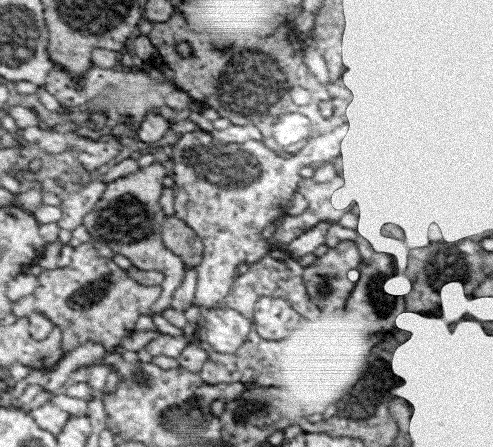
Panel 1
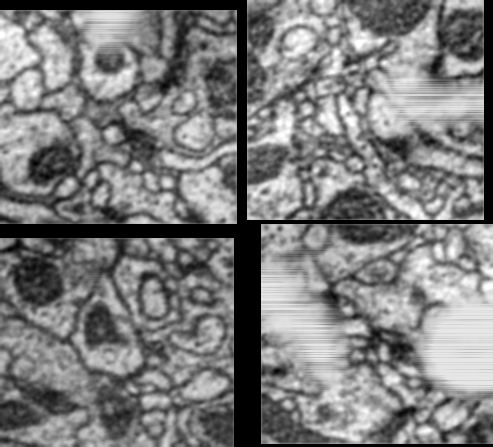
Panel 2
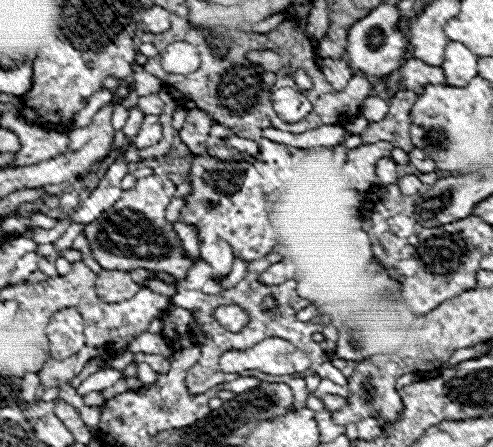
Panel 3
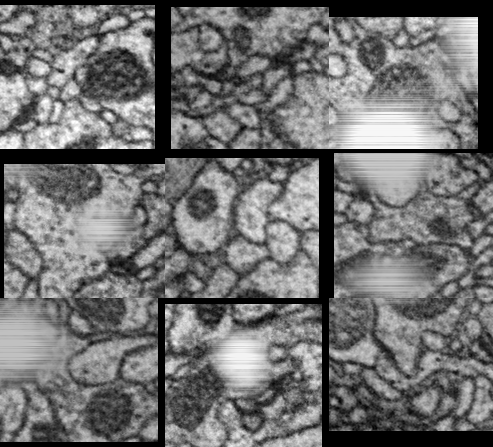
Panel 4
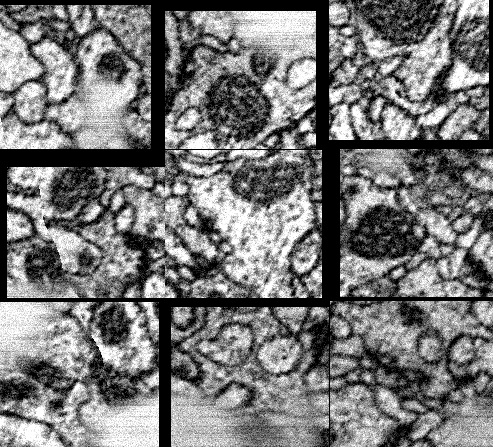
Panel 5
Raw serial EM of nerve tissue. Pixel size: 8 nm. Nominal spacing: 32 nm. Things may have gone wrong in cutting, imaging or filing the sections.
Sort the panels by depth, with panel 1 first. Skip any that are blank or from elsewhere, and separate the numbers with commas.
1, 4, 5, 2, 3

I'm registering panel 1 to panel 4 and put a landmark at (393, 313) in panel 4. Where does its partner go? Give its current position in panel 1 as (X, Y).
(65, 31)

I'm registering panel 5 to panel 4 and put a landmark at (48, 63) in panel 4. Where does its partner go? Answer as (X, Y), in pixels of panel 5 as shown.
(453, 220)

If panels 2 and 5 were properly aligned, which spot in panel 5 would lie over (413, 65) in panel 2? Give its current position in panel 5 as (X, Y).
(426, 75)

